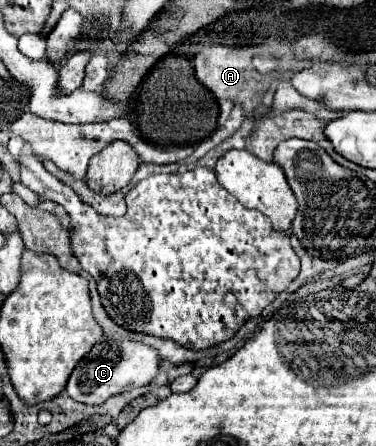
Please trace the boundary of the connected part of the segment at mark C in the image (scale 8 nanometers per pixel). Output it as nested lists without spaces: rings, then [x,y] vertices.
[[[115,340],[111,344],[101,342],[93,346],[93,350],[77,364],[73,374],[69,376],[65,390],[75,402],[99,406],[109,396],[117,396],[133,388],[147,386],[157,376],[157,370],[159,370],[159,354],[153,348],[129,340]]]

